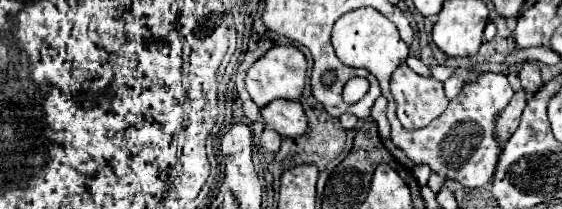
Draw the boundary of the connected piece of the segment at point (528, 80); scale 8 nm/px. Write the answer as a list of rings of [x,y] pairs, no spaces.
[[[524,63],[518,77],[520,77],[522,87],[524,87],[524,91],[528,95],[536,95],[542,89],[542,85],[544,85],[542,77],[540,76],[540,69],[538,69],[536,63]]]

